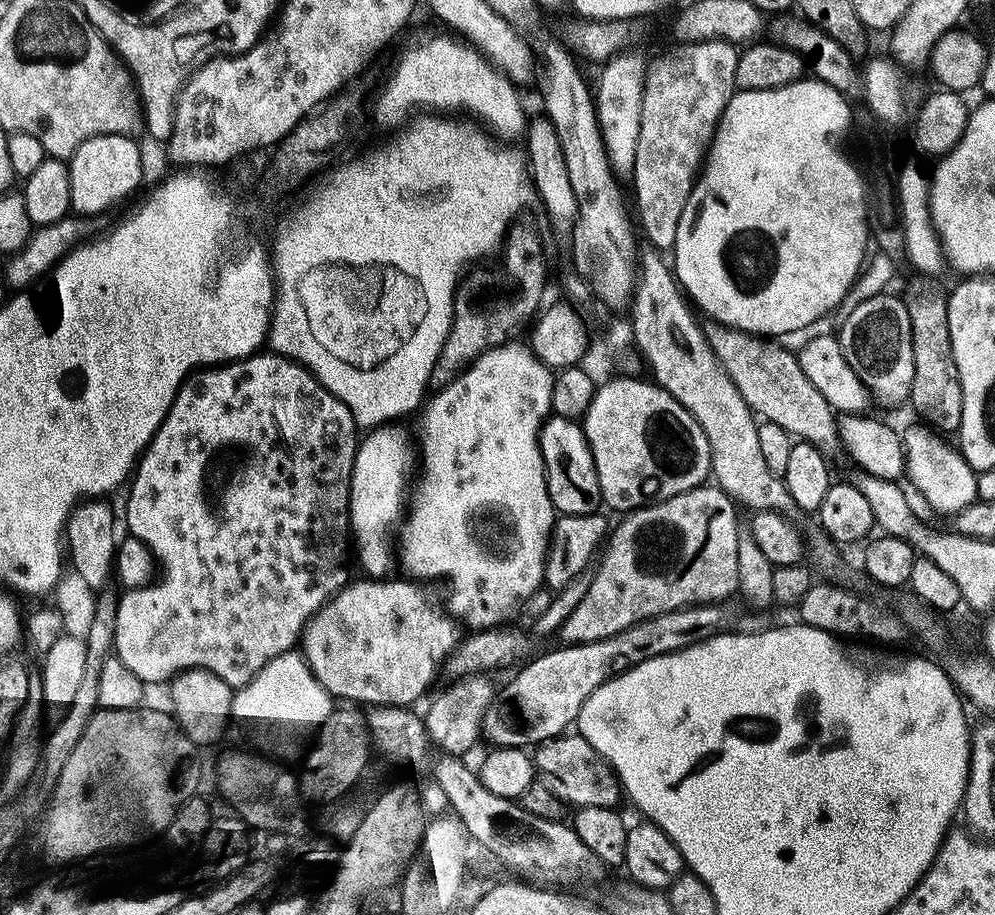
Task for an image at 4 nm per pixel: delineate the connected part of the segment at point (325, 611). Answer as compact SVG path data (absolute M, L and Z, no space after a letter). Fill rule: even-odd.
M359 579L345 584L344 589L333 596L304 627L304 635L298 641L303 658L314 678L318 678L328 695L337 701L351 702L356 706L415 705L415 700L431 686L436 672L438 676L448 655L460 643L461 625L443 611L440 613L438 609L431 608L427 598L416 589L419 587L407 579Z

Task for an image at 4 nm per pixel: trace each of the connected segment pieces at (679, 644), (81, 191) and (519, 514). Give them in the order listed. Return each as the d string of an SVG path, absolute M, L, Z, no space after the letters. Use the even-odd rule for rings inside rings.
M700 605L698 607L683 608L682 611L671 611L670 614L662 614L655 616L652 619L644 620L640 624L636 624L633 627L628 628L625 631L619 632L616 635L612 635L608 639L596 640L593 643L586 644L573 644L573 645L563 645L559 646L550 652L546 652L534 660L530 661L526 666L522 667L514 676L514 678L505 686L502 692L502 700L495 701L491 707L488 708L486 714L483 716L483 722L481 724L481 737L484 742L488 742L491 747L499 748L522 748L529 749L537 747L543 743L548 743L550 740L555 739L559 735L563 735L569 728L567 728L571 723L572 725L579 719L582 706L585 704L586 698L590 696L598 688L598 686L605 684L606 681L612 680L614 677L627 672L629 669L633 668L634 665L640 665L644 661L649 661L650 658L656 658L664 656L666 653L676 652L679 649L688 648L690 645L698 644L703 640L708 640L712 636L719 635L726 627L726 622L728 620L728 614L723 609L723 605Z
M102 134L82 142L72 159L67 161L70 174L70 202L73 213L89 218L124 200L140 184L144 176L144 156L137 141L122 134Z
M509 342L499 344L497 348L491 348L483 352L469 368L464 369L454 382L439 389L432 401L429 399L423 405L420 416L420 444L418 440L418 460L424 465L419 465L420 485L413 487L410 492L410 511L403 517L400 532L400 544L398 540L398 564L409 572L407 575L413 581L420 580L452 580L452 593L448 596L447 611L465 629L485 630L498 628L509 623L508 619L535 594L544 584L544 563L548 557L548 543L552 540L552 526L556 523L558 515L552 507L552 499L546 486L546 474L544 473L544 459L540 449L540 430L544 421L548 419L552 410L552 381L553 369L547 368L544 361L532 351L527 343Z

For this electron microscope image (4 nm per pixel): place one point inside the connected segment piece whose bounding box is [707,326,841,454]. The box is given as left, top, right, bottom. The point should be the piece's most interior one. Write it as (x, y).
(771, 380)

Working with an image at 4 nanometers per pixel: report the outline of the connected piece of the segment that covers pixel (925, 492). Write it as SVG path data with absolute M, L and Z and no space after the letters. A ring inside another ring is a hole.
M915 422L908 429L903 429L904 471L906 480L920 491L920 496L936 512L949 518L955 517L964 508L976 503L975 468L971 468L955 447L947 444L945 437L935 428L923 422Z

